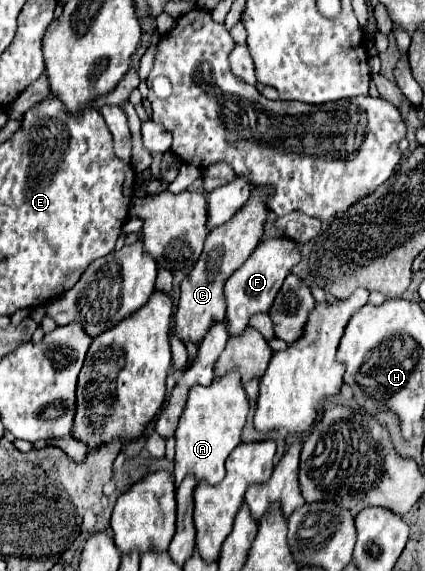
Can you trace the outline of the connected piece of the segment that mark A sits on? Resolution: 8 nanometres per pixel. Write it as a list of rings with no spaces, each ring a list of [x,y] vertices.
[[[227,373],[225,377],[215,377],[213,385],[201,387],[195,385],[189,391],[189,399],[185,411],[179,419],[179,427],[175,431],[177,453],[175,453],[175,487],[191,475],[197,483],[207,481],[209,485],[217,485],[225,477],[225,461],[233,453],[233,449],[241,443],[241,431],[247,421],[249,401],[245,389],[239,383],[237,373]]]

